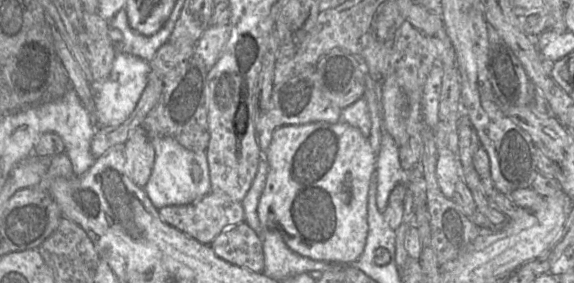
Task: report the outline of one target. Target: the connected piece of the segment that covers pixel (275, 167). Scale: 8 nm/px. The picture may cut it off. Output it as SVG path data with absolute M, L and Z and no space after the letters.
M342 120L336 122L317 121L301 125L281 126L275 129L271 143L263 154L263 157L268 163L268 173L265 187L257 207L261 227L266 226L279 229L286 245L301 256L331 264L352 264L355 262L363 253L369 233L368 193L377 158L377 151L373 149L370 141L362 134L361 130Z

